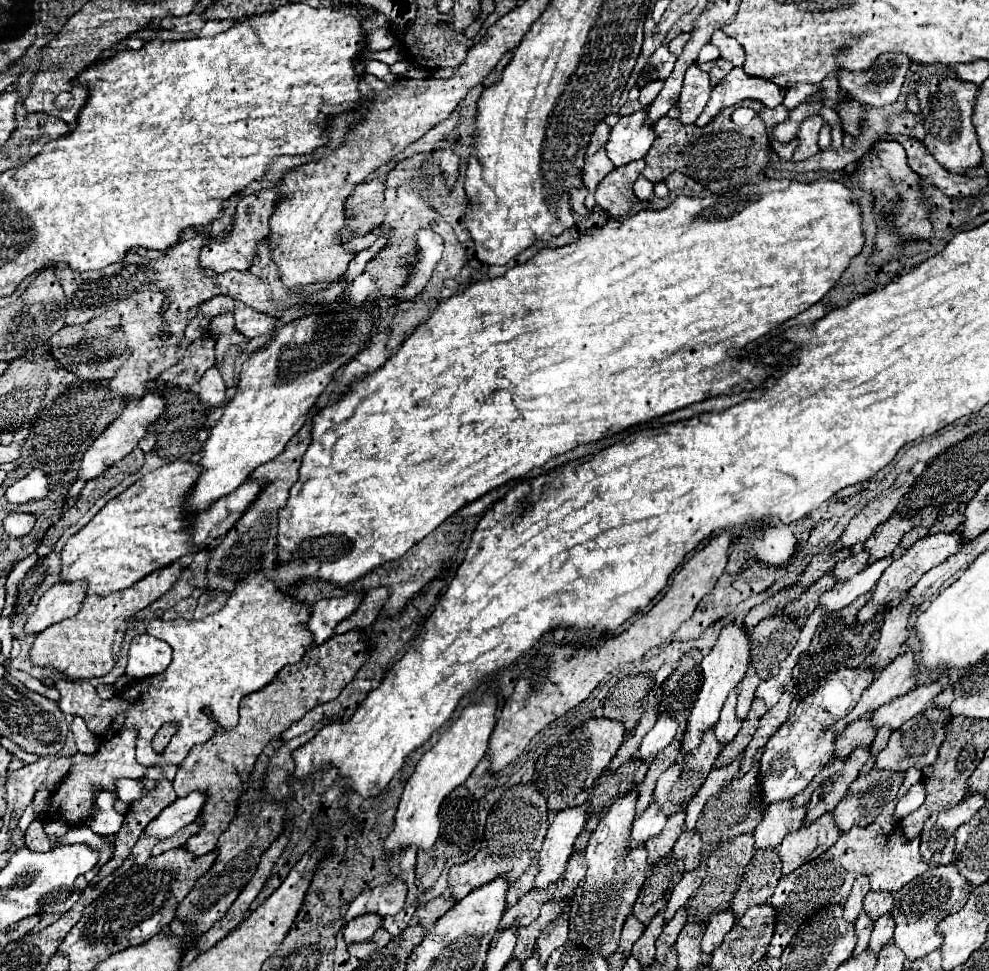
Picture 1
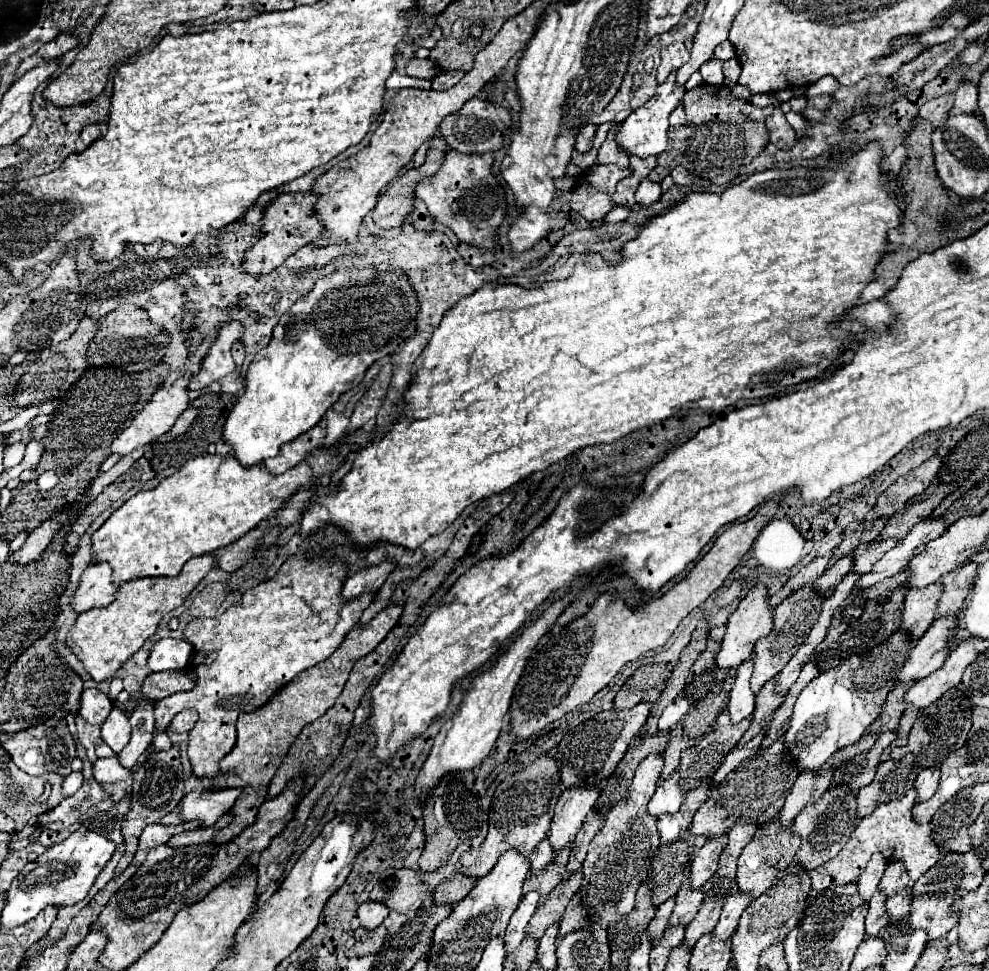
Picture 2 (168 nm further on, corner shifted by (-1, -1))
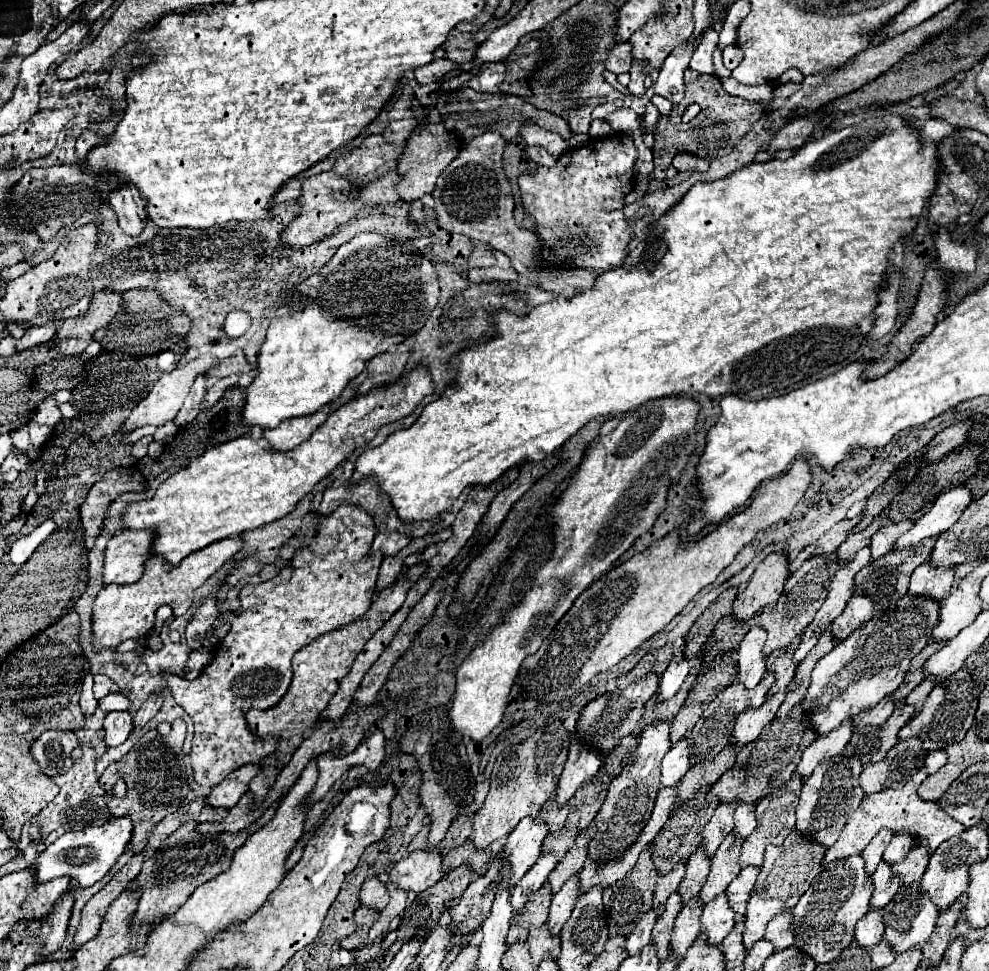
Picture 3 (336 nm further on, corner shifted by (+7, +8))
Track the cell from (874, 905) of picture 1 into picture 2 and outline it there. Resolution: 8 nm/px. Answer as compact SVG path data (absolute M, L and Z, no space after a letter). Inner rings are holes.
M894 861L894 863L888 863L886 867L886 873L880 881L880 889L890 895L890 893L898 893L898 891L904 891L906 887L910 885L910 879L908 879L908 871L902 863Z

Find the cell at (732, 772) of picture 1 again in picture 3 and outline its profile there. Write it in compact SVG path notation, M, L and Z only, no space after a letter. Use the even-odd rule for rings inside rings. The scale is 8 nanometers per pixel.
M786 690L776 692L772 698L768 698L760 708L756 710L746 710L736 718L734 724L734 736L732 736L732 744L736 748L746 746L748 742L752 742L754 738L758 738L758 734L762 734L762 730L774 720L774 714L778 710L778 706L782 704Z

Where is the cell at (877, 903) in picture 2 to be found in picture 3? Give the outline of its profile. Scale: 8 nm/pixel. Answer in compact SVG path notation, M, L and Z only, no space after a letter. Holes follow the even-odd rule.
M886 862L878 864L876 872L872 874L872 884L874 884L874 894L870 898L870 910L884 908L900 888L898 878L892 874L892 870L890 870L890 866L886 866Z

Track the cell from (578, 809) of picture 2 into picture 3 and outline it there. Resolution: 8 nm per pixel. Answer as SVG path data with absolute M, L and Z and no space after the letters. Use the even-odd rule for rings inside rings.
M570 744L570 752L568 752L568 760L564 764L564 770L560 774L560 782L558 782L558 790L556 790L556 804L564 806L568 804L576 790L582 786L582 782L586 778L592 778L602 766L602 758L598 758L598 754L590 754L590 750L586 750L586 746L578 744Z

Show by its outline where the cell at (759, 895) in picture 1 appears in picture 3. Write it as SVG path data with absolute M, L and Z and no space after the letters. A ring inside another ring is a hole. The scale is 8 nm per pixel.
M794 774L786 784L782 784L778 788L778 792L772 792L768 798L764 798L756 804L756 822L758 824L756 824L756 830L742 844L740 868L762 866L762 854L764 854L766 844L782 844L786 840L786 836L794 830L794 810L798 804L800 788L802 788L802 780Z

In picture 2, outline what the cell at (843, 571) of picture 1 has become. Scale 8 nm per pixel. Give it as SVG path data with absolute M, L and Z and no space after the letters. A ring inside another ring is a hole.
M886 539L886 541L870 541L870 543L860 543L854 551L856 559L854 559L854 571L864 575L870 573L874 563L892 547L896 547L896 539Z

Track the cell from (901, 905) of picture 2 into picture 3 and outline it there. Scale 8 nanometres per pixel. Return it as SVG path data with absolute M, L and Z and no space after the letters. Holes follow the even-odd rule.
M914 846L912 852L910 852L910 856L908 856L906 860L902 860L902 864L892 866L892 872L900 878L900 882L902 882L904 886L908 886L908 884L920 880L920 876L922 876L924 870L926 870L928 858L930 858L930 854L926 852L924 846Z

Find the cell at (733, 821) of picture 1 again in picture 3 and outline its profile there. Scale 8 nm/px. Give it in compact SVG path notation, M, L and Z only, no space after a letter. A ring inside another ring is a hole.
M798 704L798 706L794 706L794 710L790 710L790 714L786 718L772 720L754 742L750 742L738 750L734 766L730 770L726 770L718 778L718 782L710 788L708 800L718 800L720 804L736 802L736 800L756 804L758 800L766 798L766 794L778 790L778 786L782 786L784 782L790 780L796 764L800 762L802 752L812 742L814 742L814 732L810 730L810 726L806 726L806 718L802 718L802 708Z

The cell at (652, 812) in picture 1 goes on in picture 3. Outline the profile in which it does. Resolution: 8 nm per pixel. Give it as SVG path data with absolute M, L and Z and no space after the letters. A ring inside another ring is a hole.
M682 738L678 746L672 746L668 754L662 760L660 766L660 788L672 788L676 786L682 776L688 772L690 762L688 762L688 738Z

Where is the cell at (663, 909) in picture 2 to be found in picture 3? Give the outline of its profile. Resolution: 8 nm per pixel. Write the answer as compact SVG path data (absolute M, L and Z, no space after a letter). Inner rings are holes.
M676 864L666 876L662 876L656 884L656 892L654 892L654 910L660 912L660 908L666 904L668 896L672 892L676 892L680 880L684 878L684 864Z

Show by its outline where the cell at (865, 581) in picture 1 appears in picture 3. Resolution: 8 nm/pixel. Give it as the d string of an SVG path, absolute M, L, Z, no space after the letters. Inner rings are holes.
M962 486L938 496L934 506L918 522L914 522L914 526L908 532L904 532L894 542L892 550L912 548L916 544L920 544L924 538L932 538L932 536L942 534L944 530L948 530L958 520L958 516L970 504L970 500L972 500L970 490L962 488Z

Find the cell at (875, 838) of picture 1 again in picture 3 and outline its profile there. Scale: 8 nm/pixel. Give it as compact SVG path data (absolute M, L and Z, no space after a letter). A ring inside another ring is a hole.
M918 770L904 788L886 788L886 790L880 790L876 794L866 796L860 802L858 810L848 818L836 844L826 850L824 864L830 864L832 860L838 860L838 858L848 858L852 854L860 854L864 850L864 846L878 834L880 828L890 828L892 832L908 832L910 836L914 836L916 842L926 842L926 848L930 852L934 852L944 840L964 832L962 824L958 824L950 816L946 816L938 808L936 802L924 802L918 798L916 790L924 778L926 778L926 772Z

